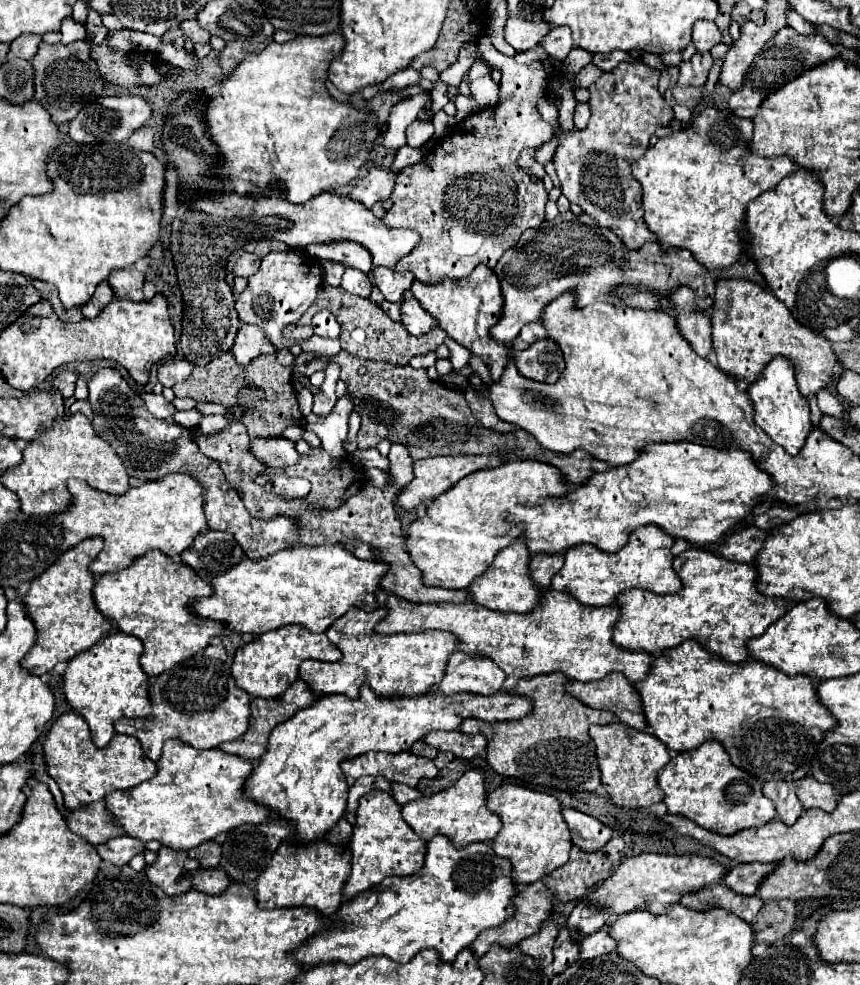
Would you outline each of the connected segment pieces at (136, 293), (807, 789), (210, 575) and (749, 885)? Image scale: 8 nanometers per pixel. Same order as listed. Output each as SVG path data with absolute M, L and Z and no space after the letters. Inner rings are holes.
M126 267L126 269L118 269L118 271L110 273L108 283L118 299L142 301L144 273L140 273L136 267Z
M810 775L796 781L794 789L796 789L796 795L798 795L800 803L804 805L804 809L818 807L822 811L834 811L834 807L836 807L838 795L836 795L834 787L828 783L818 783Z
M206 531L194 539L186 553L182 553L182 563L190 565L204 581L212 581L232 569L242 557L244 553L230 533Z
M738 863L724 875L724 885L740 895L754 895L762 885L764 877L768 877L776 869L776 863Z

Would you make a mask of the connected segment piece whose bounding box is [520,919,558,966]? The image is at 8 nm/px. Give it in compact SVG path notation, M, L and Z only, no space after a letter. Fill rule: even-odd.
M548 919L542 923L540 931L526 941L520 941L522 953L534 958L538 963L542 961L545 966L553 962L554 941L558 935L558 927Z

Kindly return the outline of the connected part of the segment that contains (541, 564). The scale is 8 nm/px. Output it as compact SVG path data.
M538 555L530 559L530 577L534 581L534 585L542 591L546 591L550 587L550 579L554 573L560 571L560 567L564 565L564 557L562 555Z

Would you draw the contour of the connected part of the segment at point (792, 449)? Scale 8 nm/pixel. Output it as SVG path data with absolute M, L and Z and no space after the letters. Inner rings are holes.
M774 357L764 369L762 375L746 389L752 407L754 407L754 423L780 447L786 449L786 453L796 455L808 433L812 431L810 425L810 409L808 409L808 399L804 399L798 391L796 377L794 377L794 367L790 361L784 357Z

